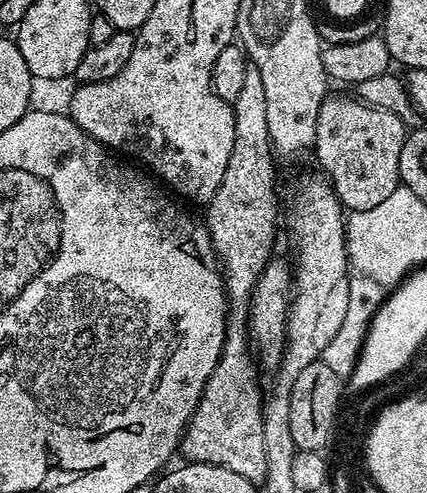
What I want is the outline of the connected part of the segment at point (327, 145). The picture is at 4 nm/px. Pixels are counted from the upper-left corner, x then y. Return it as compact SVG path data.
M353 95L326 96L325 102L319 107L319 119L315 123L315 154L321 164L320 172L329 178L330 185L346 210L367 211L367 207L383 203L383 199L397 189L401 179L399 151L403 151L406 136L407 127L398 117L391 115L391 111L365 105Z

